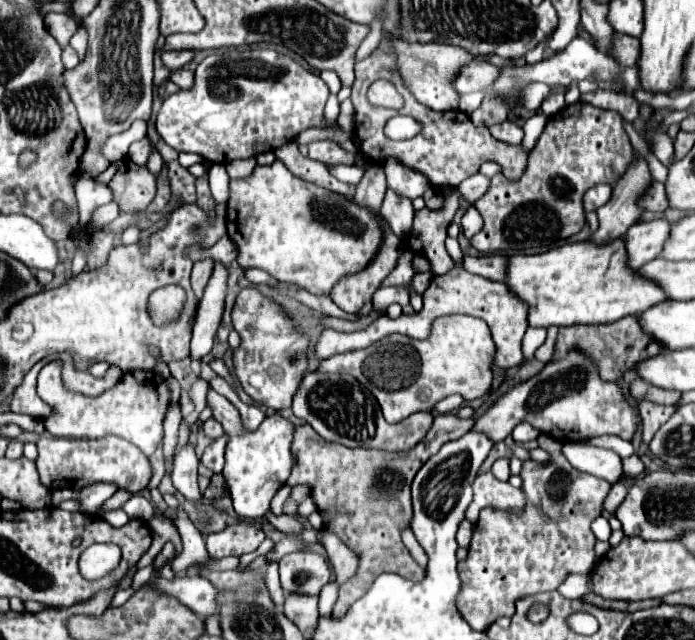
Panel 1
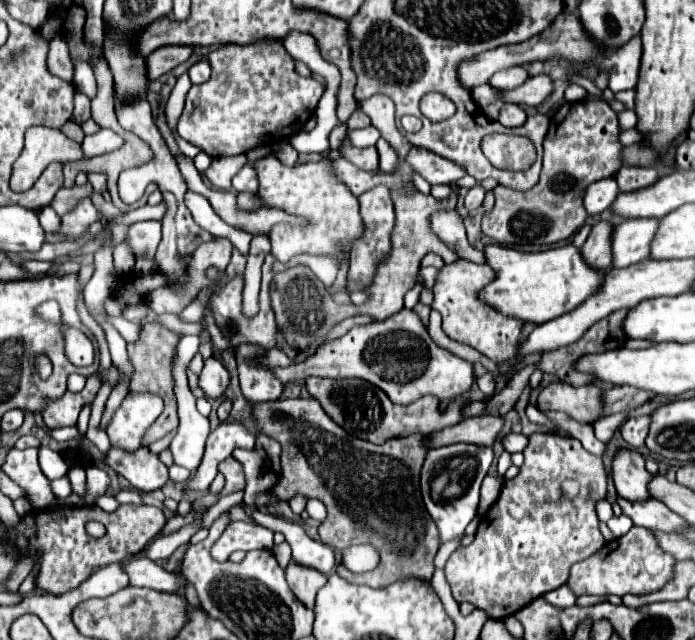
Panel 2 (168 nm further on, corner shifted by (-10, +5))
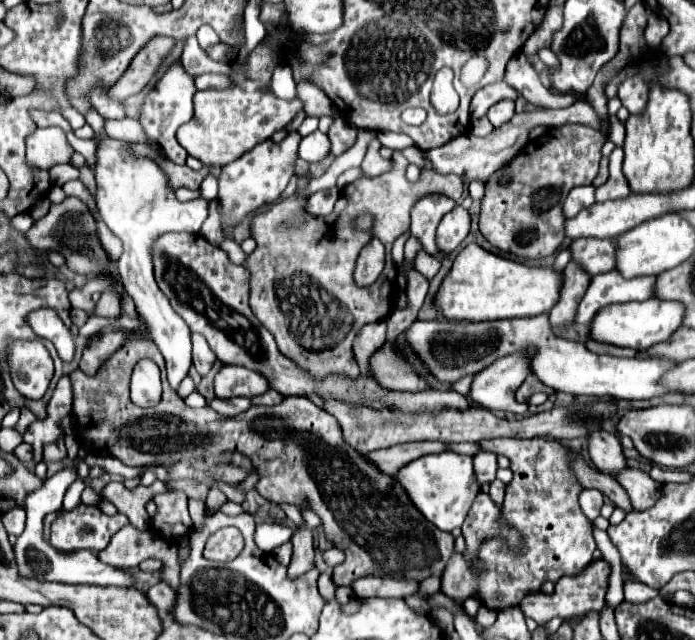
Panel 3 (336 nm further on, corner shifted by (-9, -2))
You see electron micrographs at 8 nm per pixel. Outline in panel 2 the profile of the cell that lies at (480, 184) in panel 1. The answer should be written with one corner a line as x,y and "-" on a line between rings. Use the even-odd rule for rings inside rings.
476,183
468,193
466,193
466,201
464,201
464,205
466,205
466,209
468,211
472,211
472,209
478,209
480,205
482,205
482,201
484,201
484,187
480,185
480,183

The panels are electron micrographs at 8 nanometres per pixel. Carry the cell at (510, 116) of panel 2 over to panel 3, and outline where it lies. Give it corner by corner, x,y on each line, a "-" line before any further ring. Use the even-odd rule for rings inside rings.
503,100
497,106
491,106
491,110
487,112
487,120
497,128
497,126
509,122
513,118
513,114
515,114
515,102

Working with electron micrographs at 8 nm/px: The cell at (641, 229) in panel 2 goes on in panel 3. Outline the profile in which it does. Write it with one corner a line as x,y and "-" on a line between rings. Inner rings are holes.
579,238
569,244
571,250
571,260
587,270
587,274
603,274
615,268
615,240
605,238

